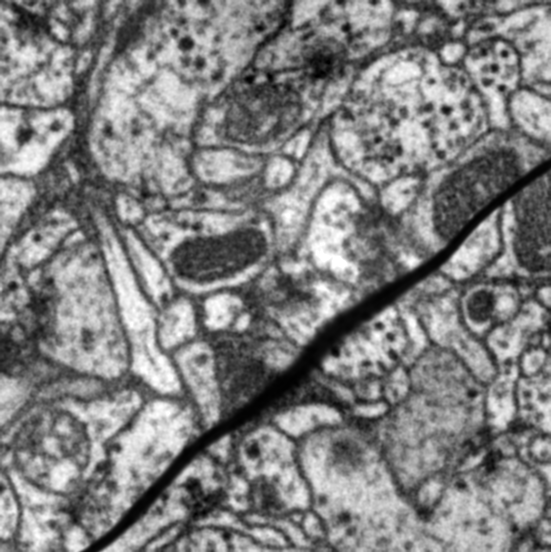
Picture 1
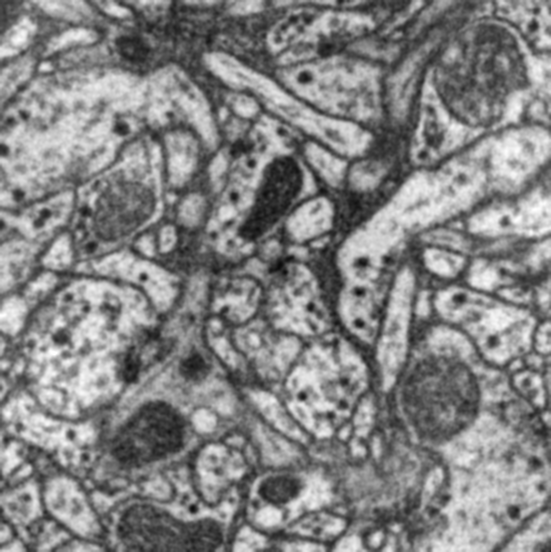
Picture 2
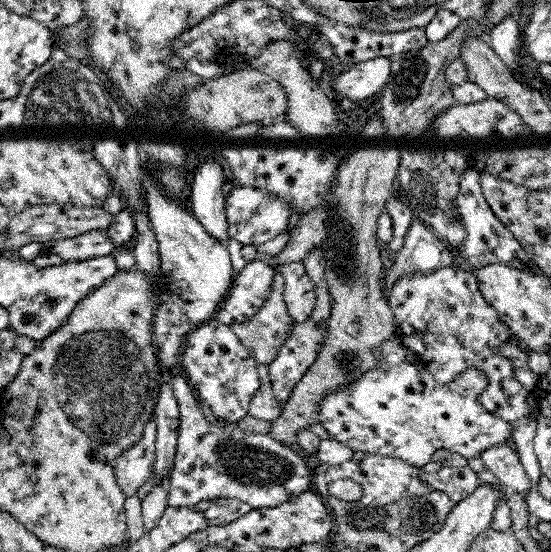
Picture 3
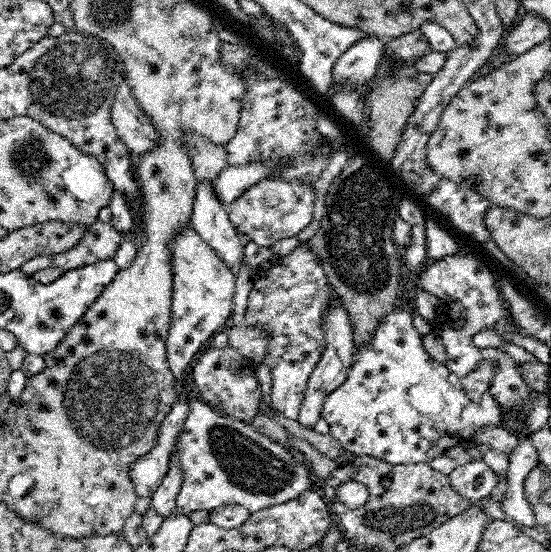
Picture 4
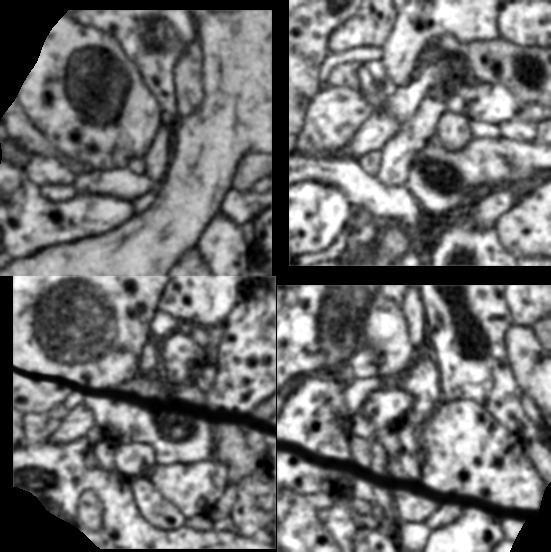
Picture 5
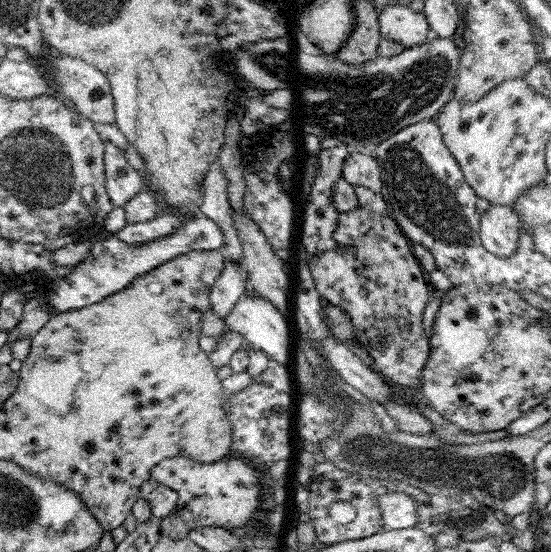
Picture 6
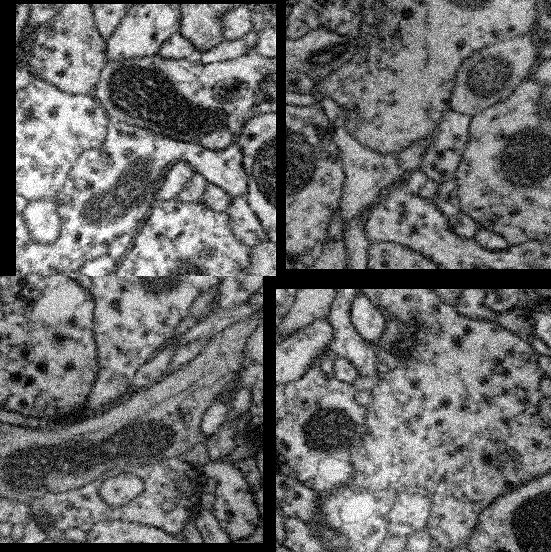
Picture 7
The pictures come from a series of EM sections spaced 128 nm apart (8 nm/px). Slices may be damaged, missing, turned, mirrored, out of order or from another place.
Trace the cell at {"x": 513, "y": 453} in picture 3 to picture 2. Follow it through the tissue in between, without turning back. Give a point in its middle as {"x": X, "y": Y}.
{"x": 22, "y": 505}

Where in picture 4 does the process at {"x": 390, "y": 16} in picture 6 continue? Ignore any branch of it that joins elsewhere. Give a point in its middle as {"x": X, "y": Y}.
{"x": 360, "y": 64}

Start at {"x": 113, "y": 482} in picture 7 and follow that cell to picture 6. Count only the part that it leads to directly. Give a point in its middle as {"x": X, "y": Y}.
{"x": 399, "y": 509}

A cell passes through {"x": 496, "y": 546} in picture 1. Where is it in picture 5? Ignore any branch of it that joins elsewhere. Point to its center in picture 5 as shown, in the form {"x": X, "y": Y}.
{"x": 54, "y": 324}

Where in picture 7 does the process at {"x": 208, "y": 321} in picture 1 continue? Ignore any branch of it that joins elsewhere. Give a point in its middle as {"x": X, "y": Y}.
{"x": 293, "y": 176}

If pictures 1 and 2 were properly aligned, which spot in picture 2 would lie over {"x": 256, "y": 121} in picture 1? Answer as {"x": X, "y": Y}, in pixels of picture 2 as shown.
{"x": 129, "y": 210}

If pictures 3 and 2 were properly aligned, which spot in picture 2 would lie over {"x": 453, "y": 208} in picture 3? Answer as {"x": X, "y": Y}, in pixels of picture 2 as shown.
{"x": 94, "y": 223}

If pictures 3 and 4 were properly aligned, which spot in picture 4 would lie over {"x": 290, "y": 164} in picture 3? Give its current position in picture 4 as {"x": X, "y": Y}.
{"x": 296, "y": 167}

